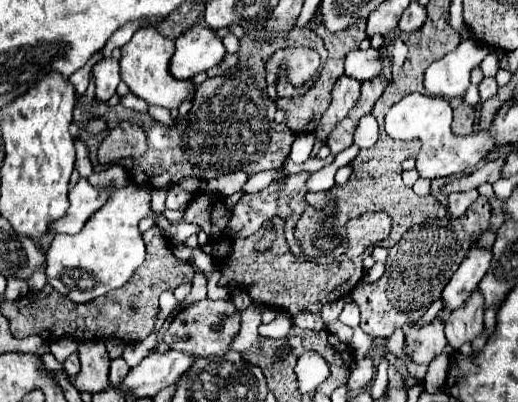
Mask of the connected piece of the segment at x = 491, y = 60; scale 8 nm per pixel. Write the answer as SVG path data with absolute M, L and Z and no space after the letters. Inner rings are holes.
M489 52L480 67L485 77L496 76L499 70L499 59L496 52Z

